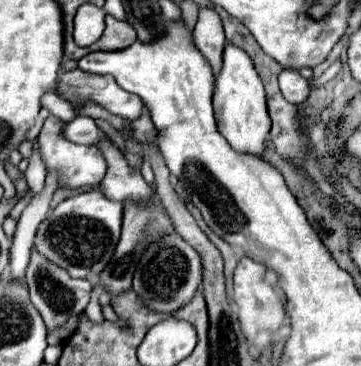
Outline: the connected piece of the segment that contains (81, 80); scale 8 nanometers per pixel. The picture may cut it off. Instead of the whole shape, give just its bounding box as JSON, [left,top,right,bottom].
[58,68,144,120]

